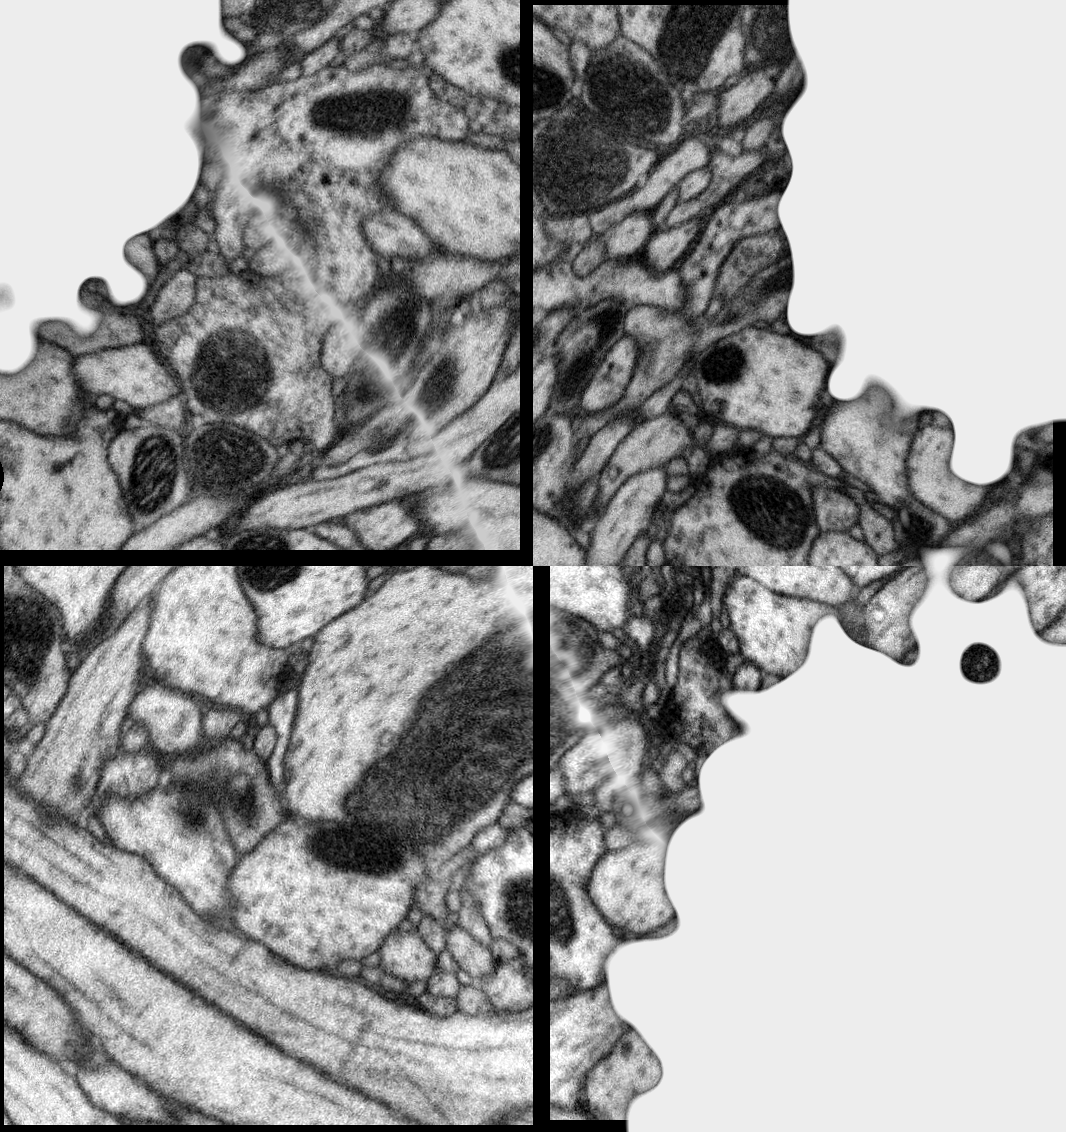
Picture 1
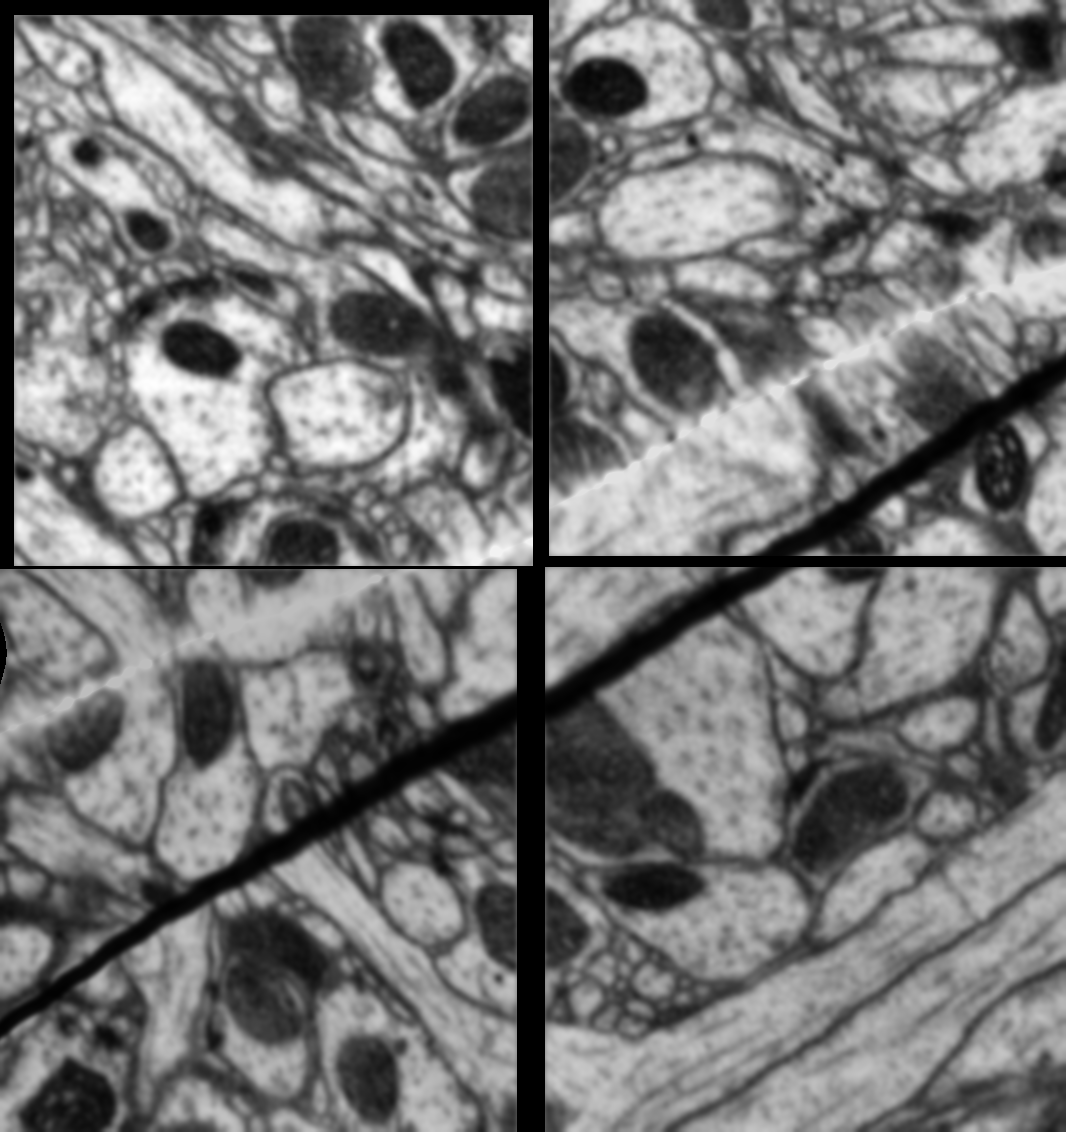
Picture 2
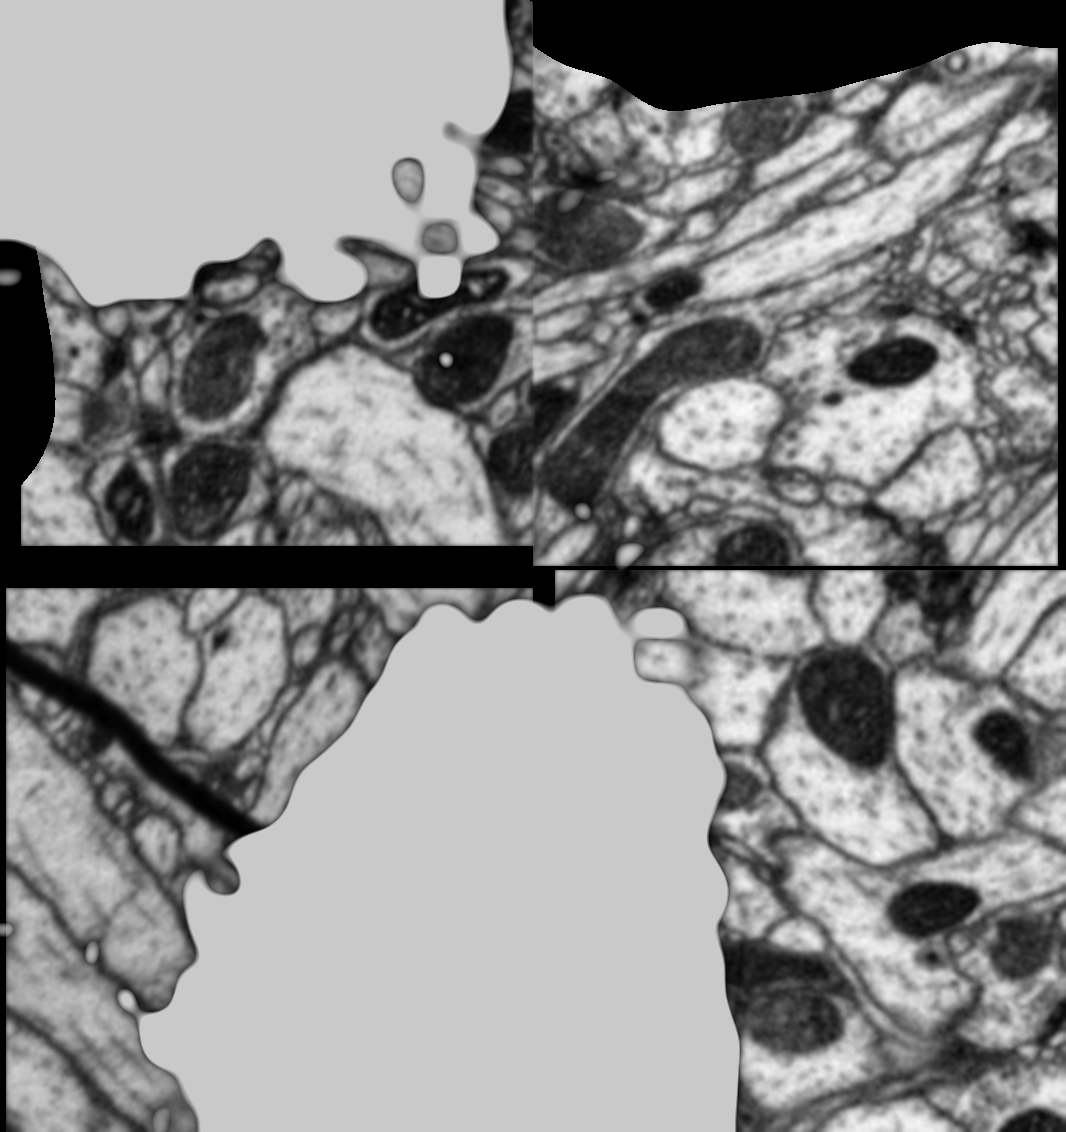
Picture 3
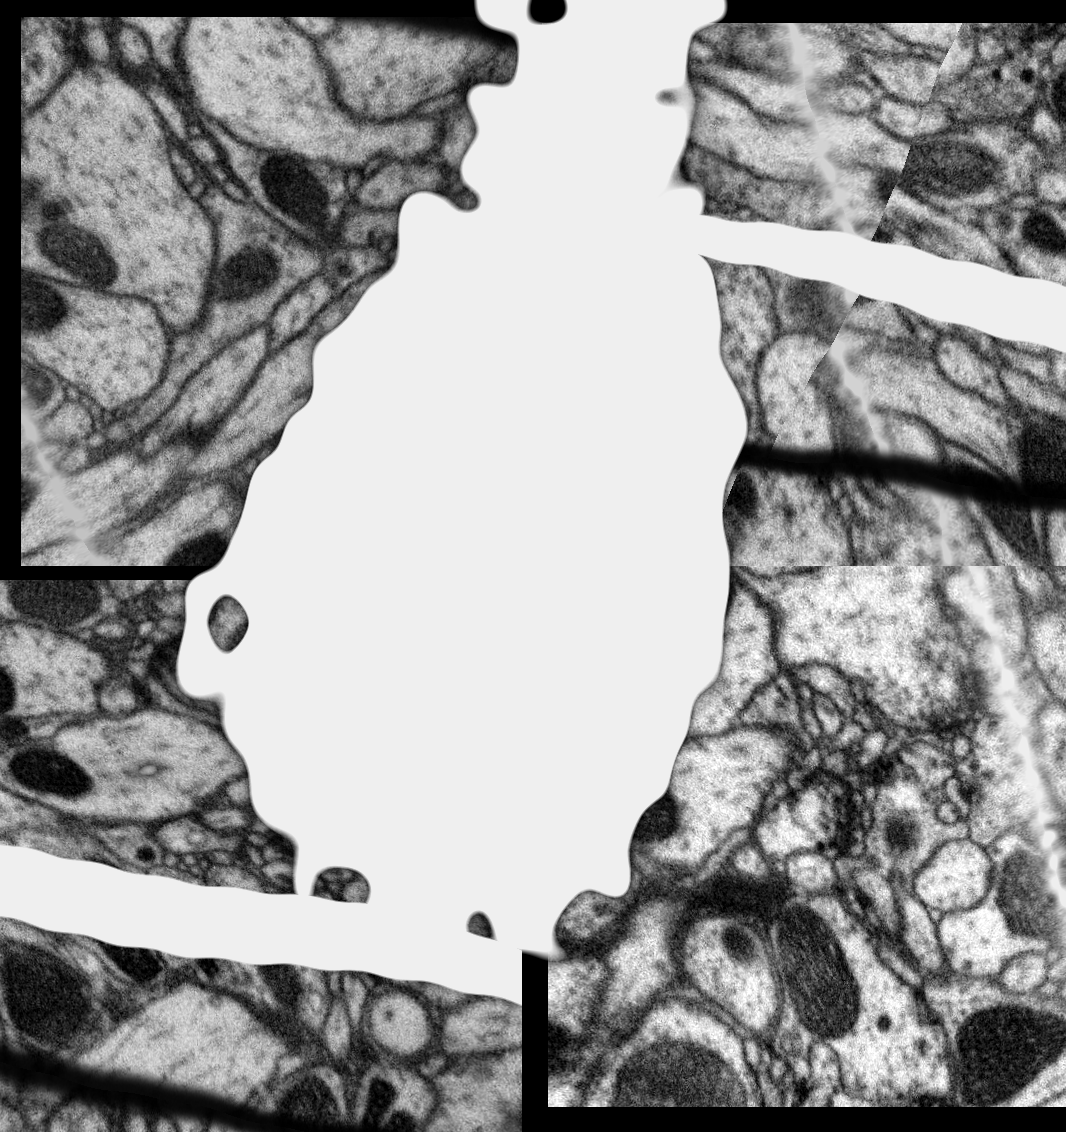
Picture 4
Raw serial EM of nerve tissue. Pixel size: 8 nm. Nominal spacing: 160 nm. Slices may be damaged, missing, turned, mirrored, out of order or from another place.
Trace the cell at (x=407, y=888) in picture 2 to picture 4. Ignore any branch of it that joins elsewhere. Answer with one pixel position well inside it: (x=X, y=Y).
(x=957, y=878)

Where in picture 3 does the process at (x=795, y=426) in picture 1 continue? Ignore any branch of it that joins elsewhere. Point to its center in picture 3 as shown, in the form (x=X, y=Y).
(x=719, y=424)

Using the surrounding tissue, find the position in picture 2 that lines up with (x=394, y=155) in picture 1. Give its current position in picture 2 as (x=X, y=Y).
(x=723, y=188)

